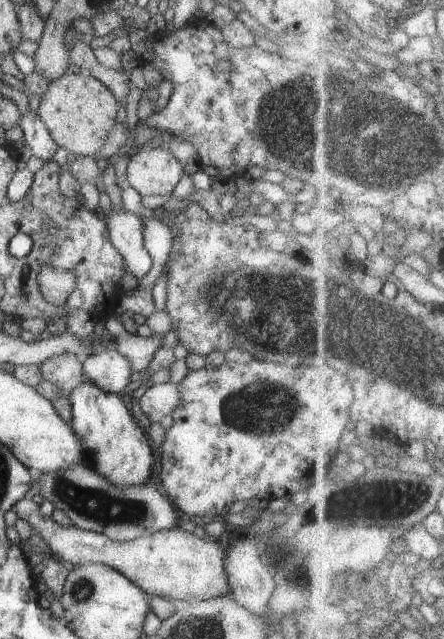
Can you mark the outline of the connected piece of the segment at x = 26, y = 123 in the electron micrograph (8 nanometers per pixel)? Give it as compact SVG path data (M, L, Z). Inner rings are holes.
M28 112L18 122L23 138L32 149L33 155L46 161L54 161L52 156L59 146L52 140L49 130L35 112Z

